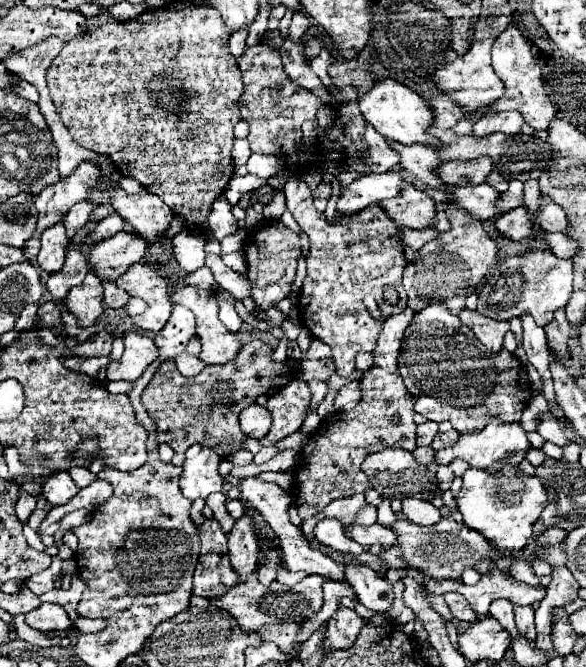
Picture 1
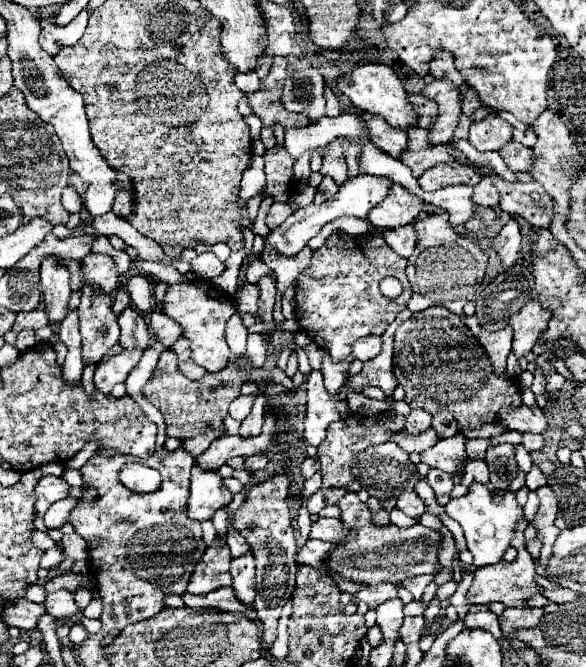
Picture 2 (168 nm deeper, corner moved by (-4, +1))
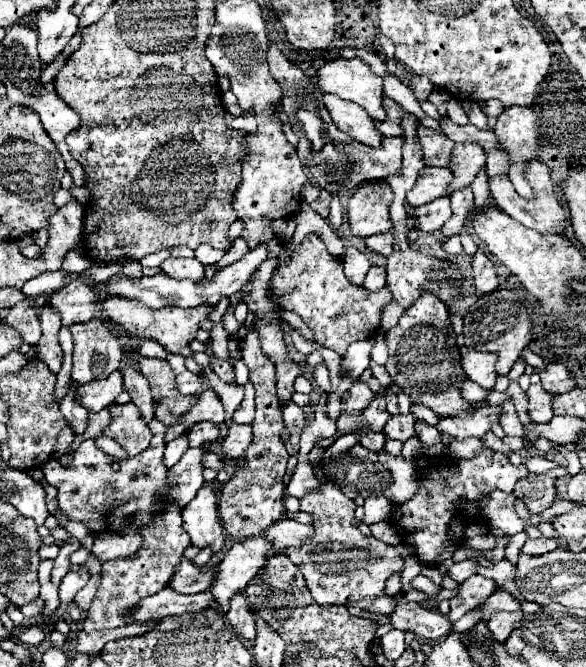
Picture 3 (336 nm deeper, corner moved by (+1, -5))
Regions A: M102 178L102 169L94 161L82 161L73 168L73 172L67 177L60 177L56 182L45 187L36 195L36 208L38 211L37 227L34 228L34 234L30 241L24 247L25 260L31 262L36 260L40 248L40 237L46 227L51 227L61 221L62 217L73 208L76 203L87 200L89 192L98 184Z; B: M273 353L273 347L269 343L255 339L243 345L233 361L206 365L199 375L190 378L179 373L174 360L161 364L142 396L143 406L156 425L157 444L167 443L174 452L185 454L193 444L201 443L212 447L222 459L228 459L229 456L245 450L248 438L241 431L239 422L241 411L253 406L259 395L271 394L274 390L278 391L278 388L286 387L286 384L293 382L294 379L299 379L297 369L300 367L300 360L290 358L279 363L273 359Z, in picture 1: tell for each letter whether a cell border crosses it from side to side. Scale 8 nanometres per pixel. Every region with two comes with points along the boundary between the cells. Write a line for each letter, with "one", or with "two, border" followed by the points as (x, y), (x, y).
A: one
B: one

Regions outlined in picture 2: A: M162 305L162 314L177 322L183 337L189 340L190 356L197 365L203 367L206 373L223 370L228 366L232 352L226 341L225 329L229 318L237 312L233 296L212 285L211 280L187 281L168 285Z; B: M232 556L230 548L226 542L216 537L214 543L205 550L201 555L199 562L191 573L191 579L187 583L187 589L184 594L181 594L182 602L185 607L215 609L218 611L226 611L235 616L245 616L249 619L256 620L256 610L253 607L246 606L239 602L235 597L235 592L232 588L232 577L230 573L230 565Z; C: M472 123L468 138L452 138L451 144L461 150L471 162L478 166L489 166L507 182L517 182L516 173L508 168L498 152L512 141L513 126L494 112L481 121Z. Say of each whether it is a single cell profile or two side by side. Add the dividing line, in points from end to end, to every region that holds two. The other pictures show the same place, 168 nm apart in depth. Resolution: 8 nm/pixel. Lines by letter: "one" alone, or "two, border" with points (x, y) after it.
A: one
B: two, border (231, 587), (221, 586), (203, 594), (191, 594), (185, 591)
C: two, border (467, 139), (479, 151), (490, 149), (497, 151)

